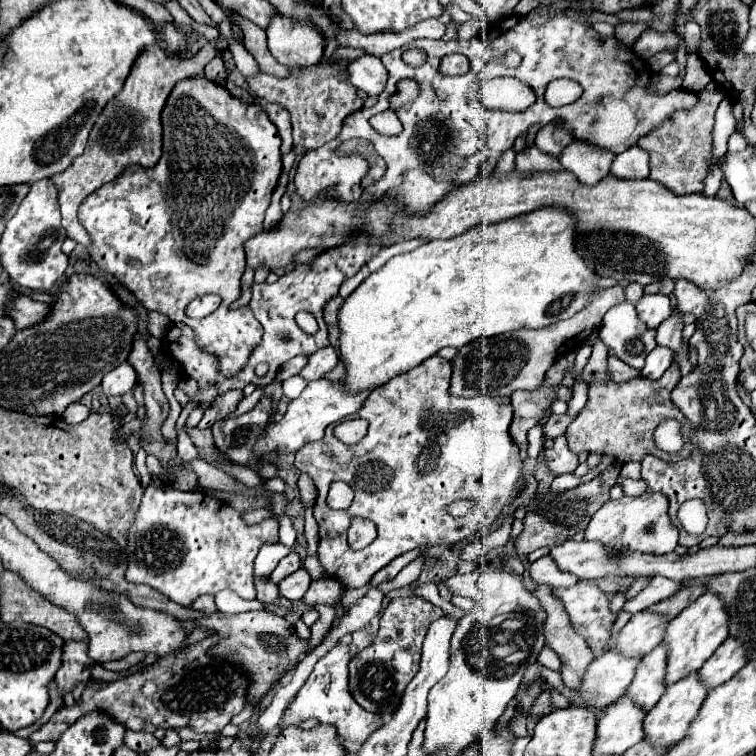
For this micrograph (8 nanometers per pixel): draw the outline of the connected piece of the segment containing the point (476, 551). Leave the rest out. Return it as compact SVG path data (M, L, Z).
M473 540L473 542L469 542L469 544L461 550L461 558L463 558L463 560L473 562L473 560L477 560L477 558L485 556L485 552L487 552L485 544L483 544L481 540Z

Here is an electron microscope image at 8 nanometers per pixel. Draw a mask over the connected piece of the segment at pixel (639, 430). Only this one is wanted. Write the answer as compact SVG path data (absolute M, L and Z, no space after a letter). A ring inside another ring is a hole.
M673 362L669 366L669 370L657 380L649 380L649 378L633 378L629 382L591 382L589 384L589 398L587 398L587 404L585 408L581 410L581 414L575 418L575 422L567 428L567 442L569 442L569 448L575 452L575 454L581 454L583 450L585 452L599 452L599 454L609 454L613 456L619 464L625 464L625 462L631 462L631 460L643 460L645 454L653 454L661 460L665 460L665 452L661 452L659 448L655 448L653 440L651 440L651 430L655 430L655 426L667 418L675 418L683 424L683 434L685 438L689 438L689 432L687 432L687 424L691 424L677 406L673 406L671 402L671 390L679 384L681 380L681 374L679 374L679 366Z

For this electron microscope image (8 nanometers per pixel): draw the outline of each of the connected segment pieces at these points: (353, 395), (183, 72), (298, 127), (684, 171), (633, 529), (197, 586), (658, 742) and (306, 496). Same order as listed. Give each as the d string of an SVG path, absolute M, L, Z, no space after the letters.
M313 380L307 384L307 388L301 392L299 398L291 400L287 406L287 412L283 416L281 422L273 422L267 424L265 434L257 440L257 454L269 456L271 452L281 452L281 454L289 454L289 452L297 452L301 446L305 446L307 442L315 442L323 438L323 430L337 420L343 420L345 416L355 414L363 402L367 400L367 394L371 390L363 390L363 392L349 392L347 384L343 380Z
M163 44L149 46L141 52L141 56L135 60L133 70L129 78L125 80L125 86L121 94L117 94L101 112L93 126L93 134L89 138L89 144L85 152L73 160L73 166L69 170L55 174L51 180L59 190L59 204L61 204L61 216L63 216L63 228L69 238L75 242L89 246L89 234L77 220L77 208L85 196L101 188L103 184L117 178L123 168L131 164L141 164L145 168L155 166L161 156L161 108L173 90L177 80L189 78L189 76L201 76L203 68L209 64L209 60L217 54L215 44L205 44L193 58L181 58L181 56L167 56L163 50Z
M345 62L335 66L321 64L293 70L293 76L289 76L287 80L261 72L255 78L249 78L247 82L255 96L265 98L267 102L277 102L287 108L293 124L293 140L297 146L303 146L307 150L319 148L331 138L335 138L341 130L343 120L363 106L363 100L357 96L357 90L353 90L353 86L345 80Z
M709 82L705 90L699 92L699 102L689 112L677 112L669 122L655 128L647 136L639 138L639 146L649 152L651 174L649 178L665 184L675 194L693 194L703 190L703 178L709 168L709 150L711 150L711 130L713 130L713 114L717 104L725 96L725 90L717 86L717 82Z
M663 494L623 496L619 500L605 502L591 518L585 540L599 540L607 548L617 550L641 550L645 554L669 554L677 548L679 530L671 524L667 514L667 498Z
M147 486L145 496L141 500L141 508L131 526L127 546L129 568L125 572L125 578L135 584L147 584L183 606L193 604L197 596L203 594L215 596L221 590L233 590L245 600L255 600L257 592L253 582L253 560L261 546L277 542L279 542L279 522L273 518L247 526L235 508L231 508L229 504L219 504L219 500L211 494L177 492L177 490L163 492L153 486Z
M693 672L693 674L685 676L683 680L667 686L661 700L645 716L645 722L643 722L645 724L645 738L651 740L653 746L669 746L669 744L675 744L681 738L685 738L685 732L689 730L693 718L697 718L701 704L707 698L707 692L709 692L709 688L701 682L699 672Z
M307 474L301 476L301 484L299 486L301 486L301 500L303 500L303 504L305 506L313 504L315 502L315 496L317 496L317 490L313 486L313 478L309 478Z

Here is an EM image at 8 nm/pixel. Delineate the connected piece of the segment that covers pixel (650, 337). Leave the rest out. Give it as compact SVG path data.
M621 302L605 314L599 336L619 360L637 370L643 368L647 354L657 346L655 330L639 320L635 304L631 302Z

